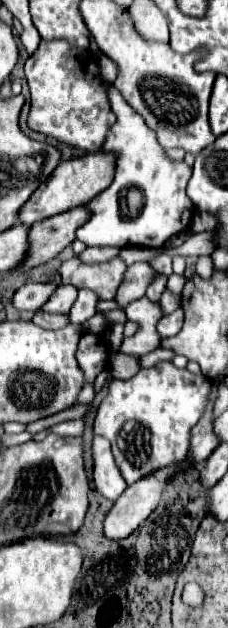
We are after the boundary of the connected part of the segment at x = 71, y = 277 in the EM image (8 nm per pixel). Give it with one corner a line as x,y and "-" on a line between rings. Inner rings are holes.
73,255
61,265
61,277
65,285
73,285
77,289
91,289
99,299
113,299
119,285
123,283
127,267
121,259
111,259
107,263
87,265

